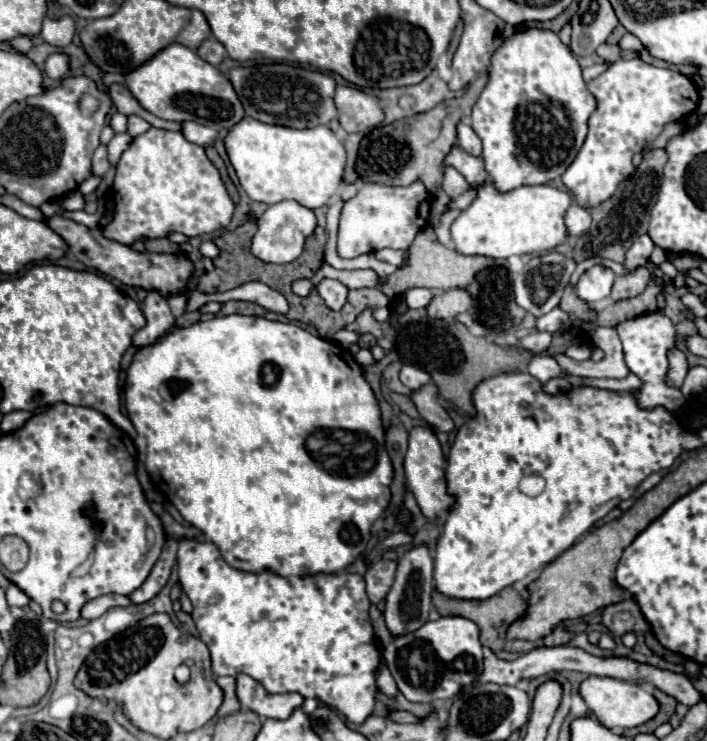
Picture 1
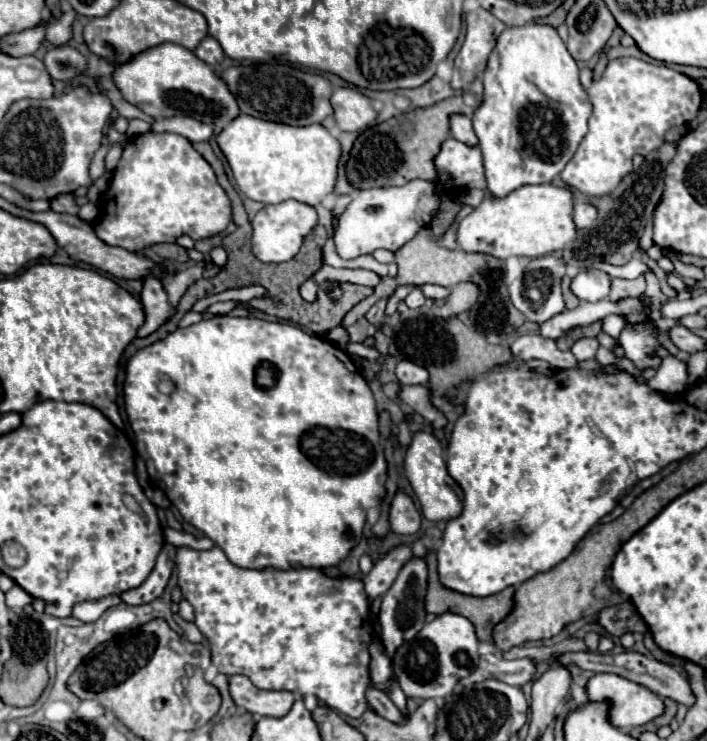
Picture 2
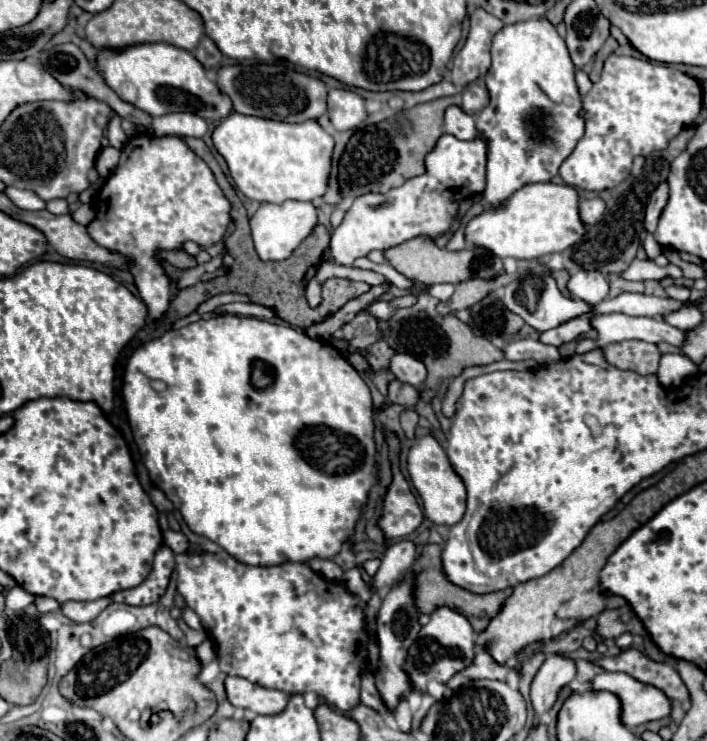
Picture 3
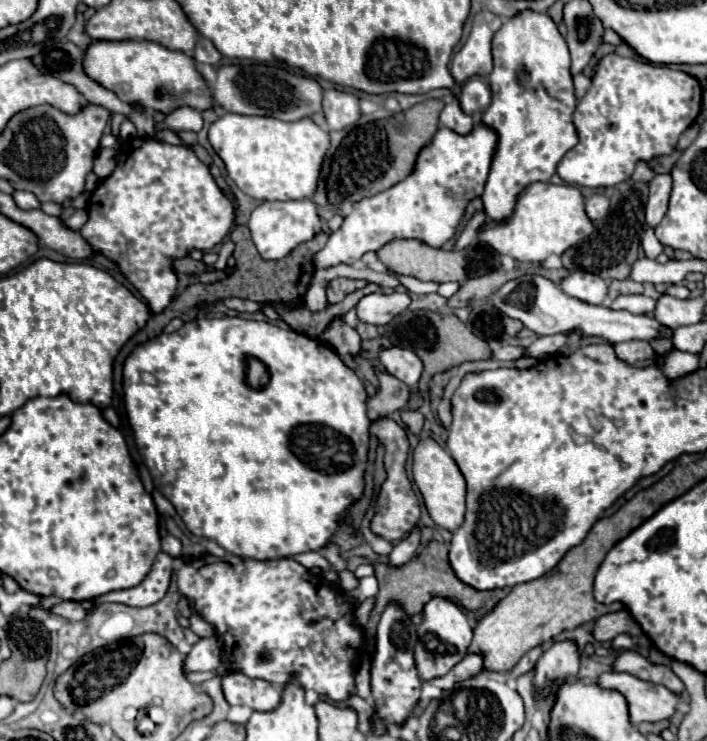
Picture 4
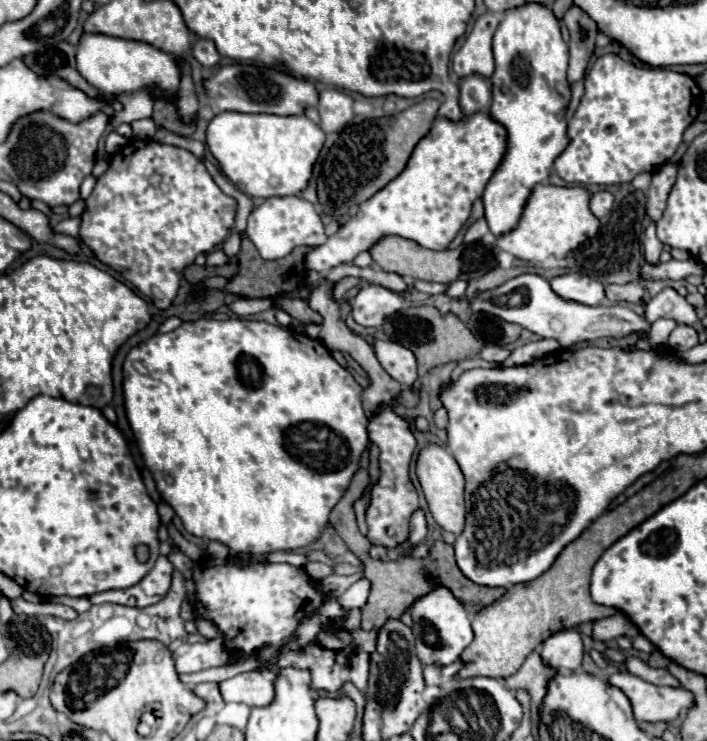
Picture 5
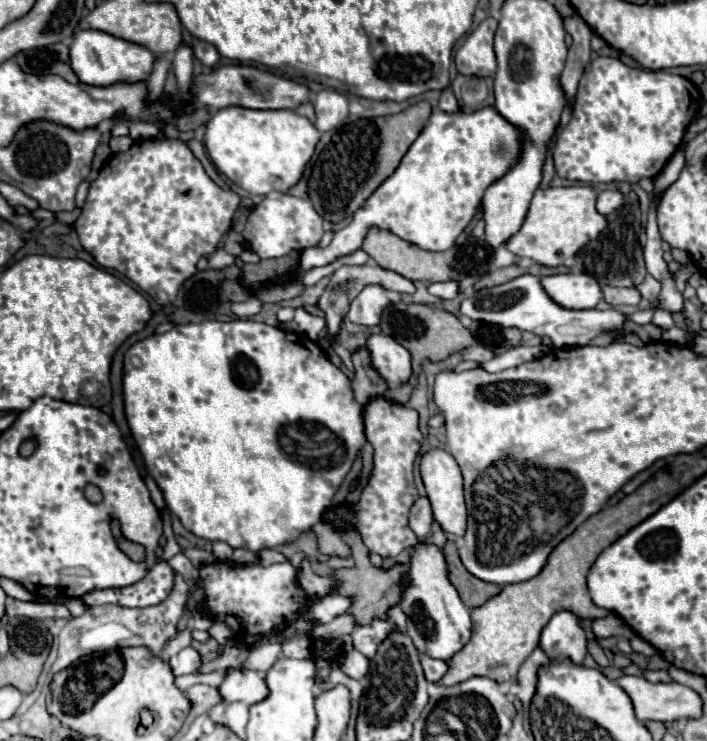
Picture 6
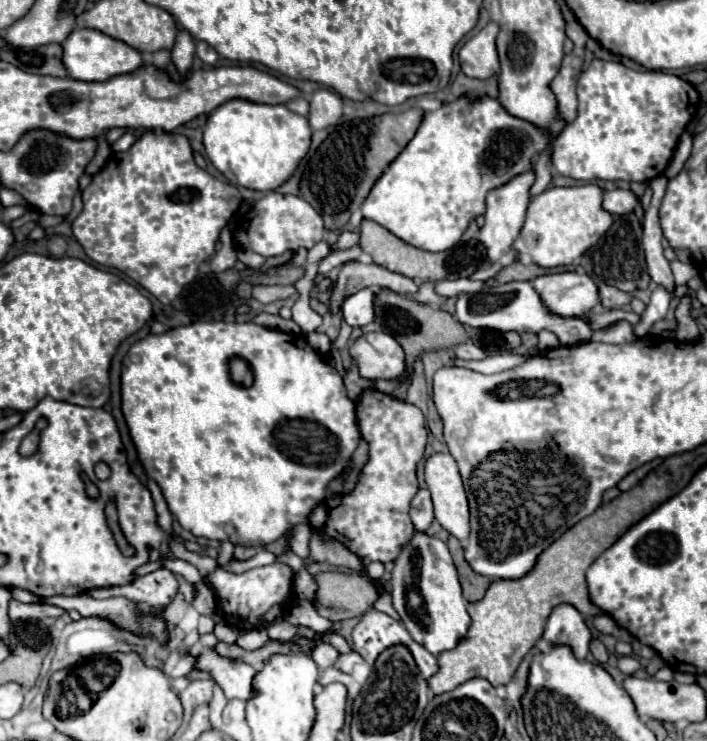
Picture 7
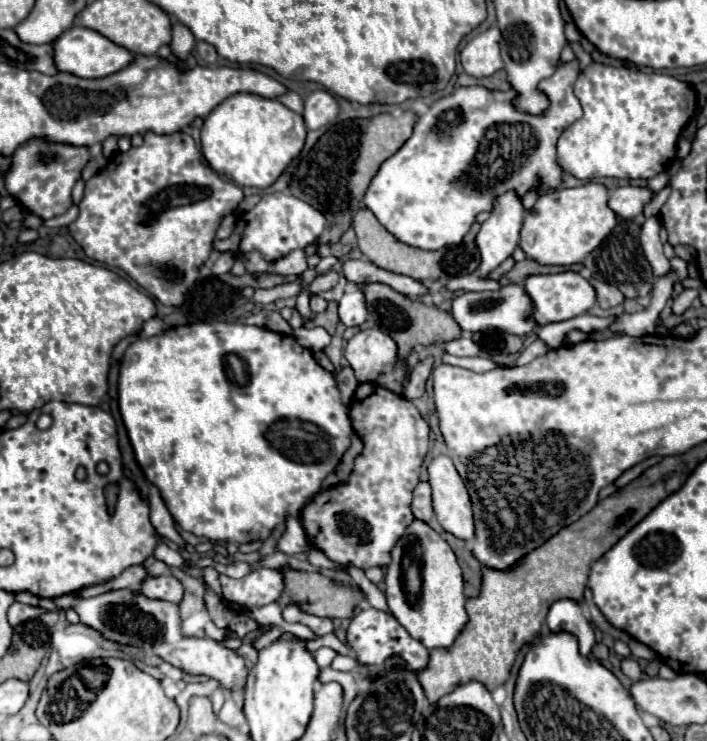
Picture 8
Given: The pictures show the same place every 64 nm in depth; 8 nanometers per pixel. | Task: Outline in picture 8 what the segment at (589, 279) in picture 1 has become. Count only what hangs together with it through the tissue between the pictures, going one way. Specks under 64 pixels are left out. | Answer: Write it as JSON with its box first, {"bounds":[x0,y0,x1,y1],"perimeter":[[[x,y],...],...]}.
{"bounds":[524,272,596,326],"perimeter":[[[579,272],[528,276],[524,282],[524,290],[528,292],[528,296],[534,304],[532,320],[536,320],[538,326],[546,326],[550,322],[562,322],[562,320],[570,320],[574,316],[580,316],[580,314],[588,312],[596,302],[596,292],[594,292],[592,284],[586,278],[582,278]]]}

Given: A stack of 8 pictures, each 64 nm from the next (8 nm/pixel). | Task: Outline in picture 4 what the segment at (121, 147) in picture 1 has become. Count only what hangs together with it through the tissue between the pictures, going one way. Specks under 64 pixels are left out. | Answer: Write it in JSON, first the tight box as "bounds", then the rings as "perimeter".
{"bounds":[93,148,116,180],"perimeter":[[[102,148],[100,152],[98,152],[98,156],[96,156],[96,160],[94,160],[93,172],[102,180],[102,178],[106,178],[112,170],[114,170],[114,166],[116,166],[116,158],[114,158],[114,150],[110,150],[110,148]]]}

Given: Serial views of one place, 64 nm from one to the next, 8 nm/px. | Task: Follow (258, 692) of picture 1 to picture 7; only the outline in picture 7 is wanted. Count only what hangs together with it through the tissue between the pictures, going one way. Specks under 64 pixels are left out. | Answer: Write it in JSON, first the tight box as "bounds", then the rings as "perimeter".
{"bounds":[192,646,256,700],"perimeter":[[[204,646],[192,656],[196,660],[194,668],[208,672],[212,680],[224,690],[226,698],[248,700],[253,696],[252,680],[256,671],[246,662],[222,656],[212,646]]]}

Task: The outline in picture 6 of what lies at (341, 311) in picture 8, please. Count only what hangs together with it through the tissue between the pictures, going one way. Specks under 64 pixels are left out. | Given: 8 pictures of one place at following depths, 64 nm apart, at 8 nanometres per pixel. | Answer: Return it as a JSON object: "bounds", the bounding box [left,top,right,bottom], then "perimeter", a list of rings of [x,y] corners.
{"bounds":[346,286,394,326],"perimeter":[[[366,286],[350,304],[346,318],[354,324],[362,326],[376,326],[380,322],[380,314],[386,306],[394,300],[392,292],[384,290],[382,286]]]}

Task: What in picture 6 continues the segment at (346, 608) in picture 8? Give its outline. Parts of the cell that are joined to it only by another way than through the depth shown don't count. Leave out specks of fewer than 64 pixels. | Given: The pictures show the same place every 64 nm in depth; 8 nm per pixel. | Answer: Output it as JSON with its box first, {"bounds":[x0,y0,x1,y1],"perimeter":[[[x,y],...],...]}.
{"bounds":[334,530,406,624],"perimeter":[[[344,530],[344,532],[338,532],[344,542],[348,542],[348,546],[352,548],[352,556],[354,556],[354,562],[356,566],[350,568],[350,570],[338,570],[334,572],[334,580],[338,584],[338,594],[342,596],[348,596],[352,598],[352,606],[348,608],[346,614],[352,614],[356,618],[358,624],[368,624],[370,620],[374,618],[386,618],[384,612],[388,606],[392,604],[398,604],[398,596],[400,596],[400,588],[398,588],[398,582],[406,570],[404,564],[396,564],[390,572],[384,572],[384,570],[378,570],[370,564],[368,560],[368,550],[366,546],[360,542],[360,536],[354,532],[354,530]]]}

